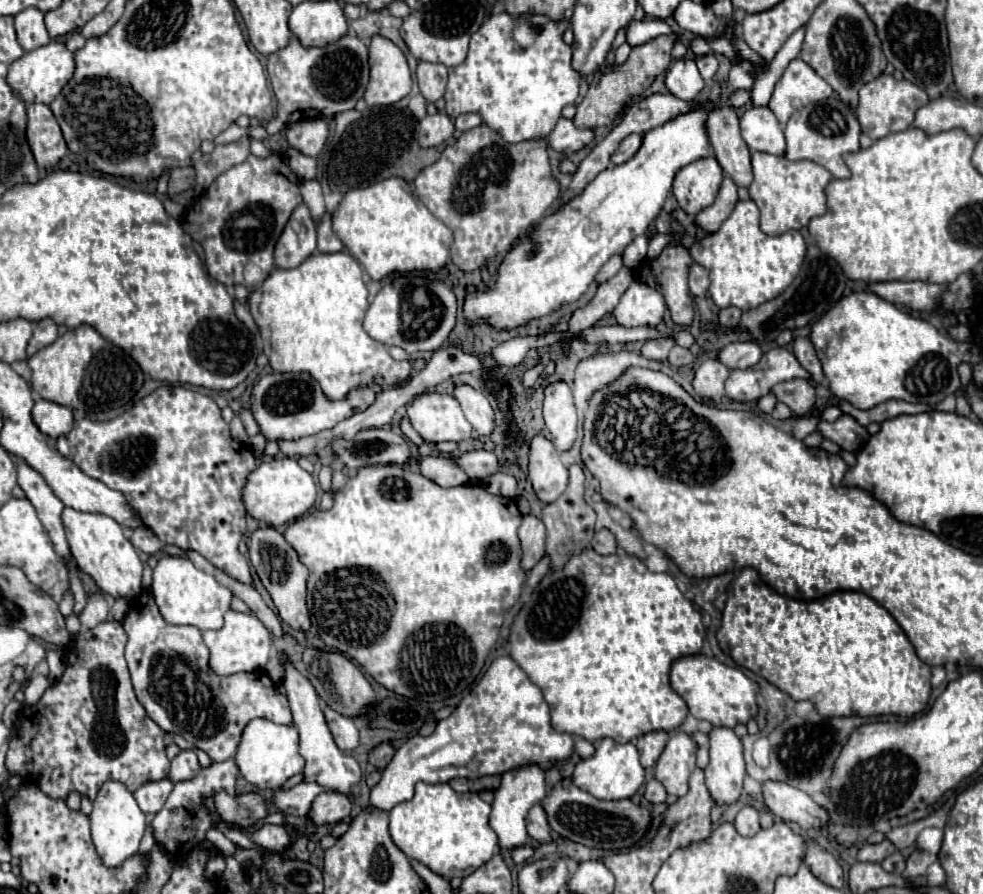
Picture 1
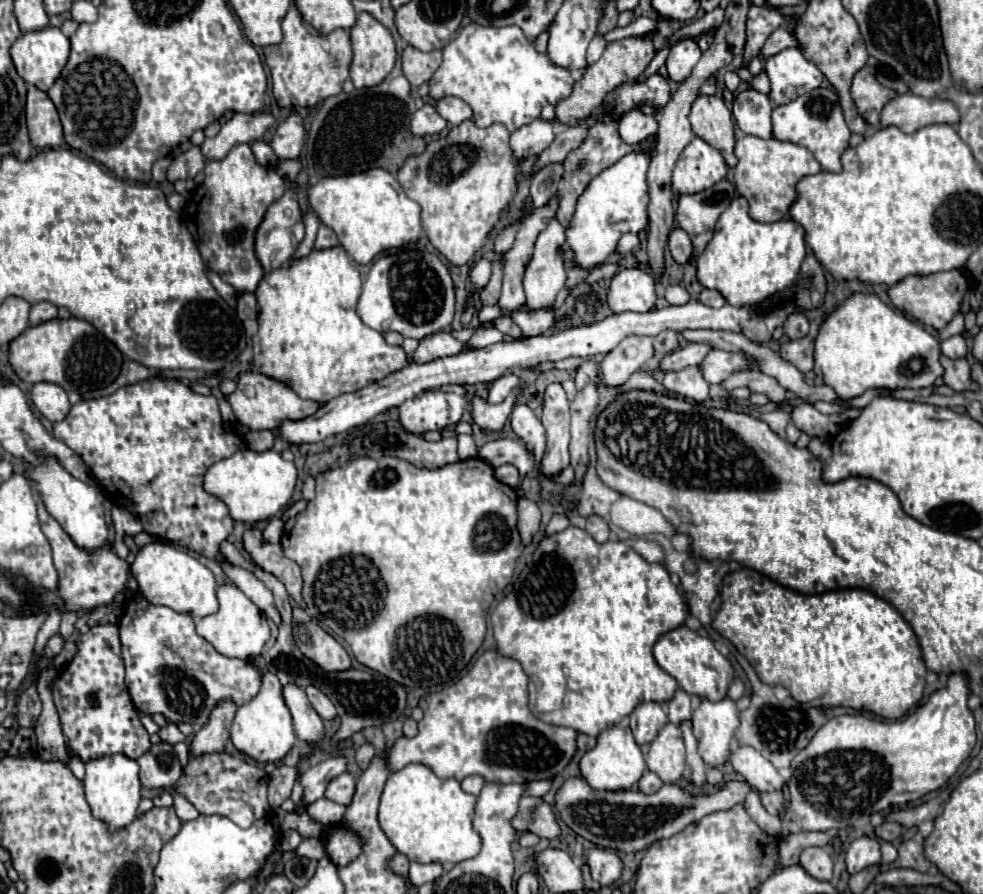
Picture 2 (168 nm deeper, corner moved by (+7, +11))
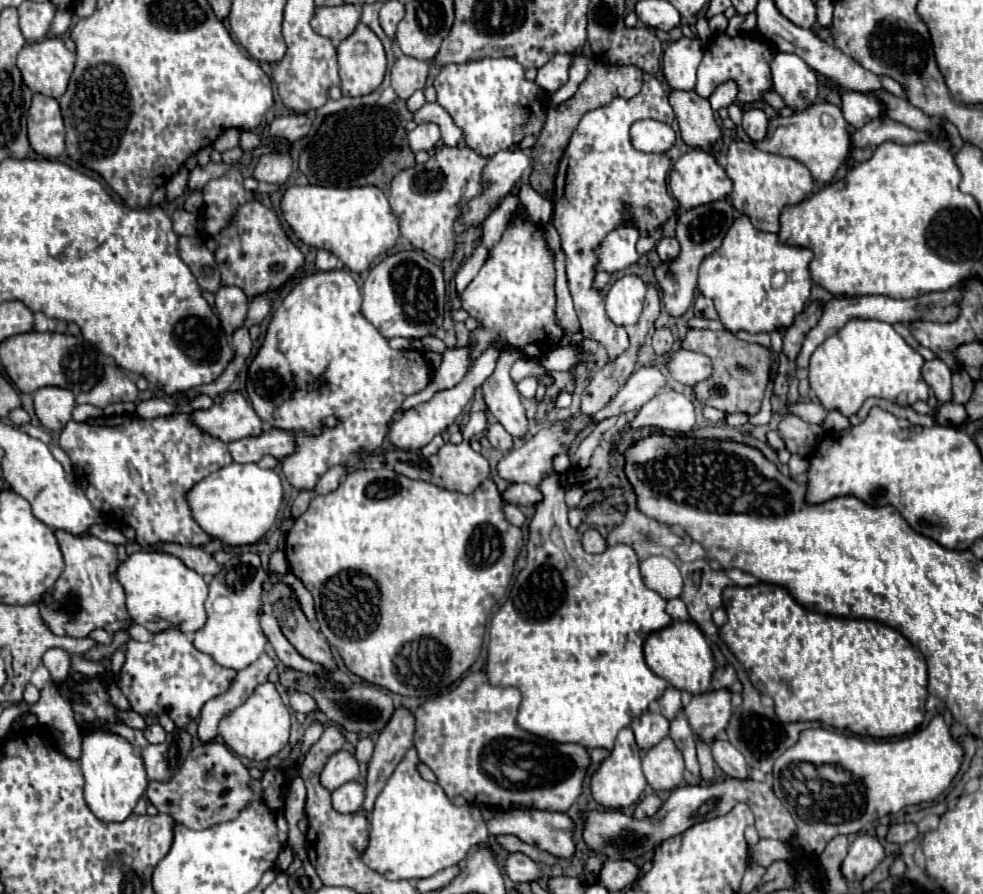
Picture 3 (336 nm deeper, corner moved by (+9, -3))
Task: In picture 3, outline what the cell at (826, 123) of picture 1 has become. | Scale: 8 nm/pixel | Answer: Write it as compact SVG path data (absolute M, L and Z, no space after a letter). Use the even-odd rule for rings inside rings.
M816 102L810 108L794 114L790 118L774 118L770 120L766 140L756 142L756 148L780 156L794 158L802 162L814 180L828 184L834 178L834 172L842 166L850 152L850 132L848 122L842 116L842 110L830 102Z

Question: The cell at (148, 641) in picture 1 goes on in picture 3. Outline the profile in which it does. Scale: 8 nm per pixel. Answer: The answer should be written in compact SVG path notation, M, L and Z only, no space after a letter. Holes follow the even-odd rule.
M164 630L146 644L136 640L126 644L126 662L120 672L118 688L138 714L158 716L160 712L168 712L176 726L186 728L200 714L208 698L228 690L228 682L234 678L234 674L236 670L224 668L208 654L196 650L180 630Z

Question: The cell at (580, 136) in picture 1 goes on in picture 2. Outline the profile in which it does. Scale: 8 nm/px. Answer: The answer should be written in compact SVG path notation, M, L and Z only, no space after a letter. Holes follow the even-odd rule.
M538 118L538 120L518 128L516 132L512 132L510 144L512 144L514 156L528 158L530 154L540 154L542 150L546 150L554 142L556 126L558 126L556 120L548 122L548 120Z

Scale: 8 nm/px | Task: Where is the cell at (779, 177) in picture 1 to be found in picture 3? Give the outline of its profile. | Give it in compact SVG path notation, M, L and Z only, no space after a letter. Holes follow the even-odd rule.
M734 140L726 152L724 166L728 176L734 182L734 190L730 200L734 208L750 218L750 222L764 232L778 232L780 230L780 212L784 206L794 206L802 202L814 188L812 174L804 164L794 158L784 158L778 154L768 154L752 144L742 140Z

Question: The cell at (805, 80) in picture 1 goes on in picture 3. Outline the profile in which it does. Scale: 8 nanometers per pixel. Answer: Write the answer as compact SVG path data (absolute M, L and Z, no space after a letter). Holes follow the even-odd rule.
M776 52L772 58L774 90L784 98L790 108L806 110L818 96L816 74L808 64L788 52Z

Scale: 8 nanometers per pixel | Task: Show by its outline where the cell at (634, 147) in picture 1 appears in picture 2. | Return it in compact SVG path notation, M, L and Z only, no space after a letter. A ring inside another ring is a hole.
M634 108L622 116L618 132L626 144L636 146L638 142L654 136L658 132L658 124L654 116L646 116L644 112L638 112L638 108Z

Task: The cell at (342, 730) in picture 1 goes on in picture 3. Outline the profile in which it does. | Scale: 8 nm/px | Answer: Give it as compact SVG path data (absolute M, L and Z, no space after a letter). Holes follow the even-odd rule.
M292 692L290 694L290 706L294 712L302 712L302 714L310 714L316 708L316 702L310 694L306 692Z

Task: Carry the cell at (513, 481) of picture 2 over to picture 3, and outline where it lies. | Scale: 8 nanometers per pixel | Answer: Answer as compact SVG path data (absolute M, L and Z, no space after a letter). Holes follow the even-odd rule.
M512 484L504 492L504 500L512 502L516 506L534 508L542 500L542 492L538 488L534 488L534 486L528 486L528 484Z

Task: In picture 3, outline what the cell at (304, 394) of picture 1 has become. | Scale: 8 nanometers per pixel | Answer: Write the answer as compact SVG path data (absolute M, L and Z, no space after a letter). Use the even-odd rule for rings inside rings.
M240 392L224 394L222 402L214 404L208 410L190 412L190 420L202 432L226 444L240 438L262 434L262 420Z

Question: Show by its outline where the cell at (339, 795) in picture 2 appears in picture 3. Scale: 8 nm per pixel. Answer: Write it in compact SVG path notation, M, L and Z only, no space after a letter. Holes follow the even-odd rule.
M346 782L332 792L332 806L342 814L352 814L364 804L364 786L358 782Z

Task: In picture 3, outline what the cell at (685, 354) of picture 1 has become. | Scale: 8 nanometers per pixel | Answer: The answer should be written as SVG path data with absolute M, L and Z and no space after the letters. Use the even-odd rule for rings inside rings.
M662 326L662 328L654 330L654 334L652 334L652 348L654 348L656 354L668 354L672 350L672 344L674 344L674 338L672 338L670 328Z

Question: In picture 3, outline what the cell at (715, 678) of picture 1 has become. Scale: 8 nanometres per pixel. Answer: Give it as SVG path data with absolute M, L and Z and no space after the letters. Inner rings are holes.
M672 622L670 626L648 634L644 642L644 658L654 674L678 690L686 690L688 694L702 694L710 688L710 678L714 672L712 650L694 622Z

